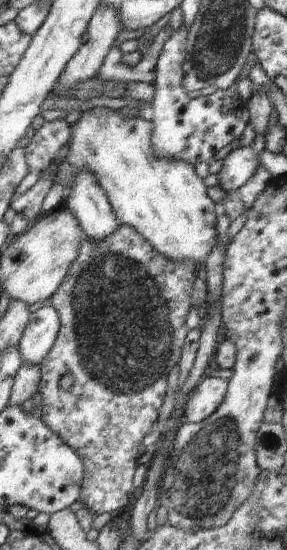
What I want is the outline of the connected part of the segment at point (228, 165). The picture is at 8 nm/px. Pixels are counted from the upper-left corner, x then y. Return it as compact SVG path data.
M265 133L256 135L249 147L240 146L231 150L222 160L222 167L217 173L217 185L211 190L212 195L217 199L225 193L232 193L242 187L260 165L259 153L264 149Z

